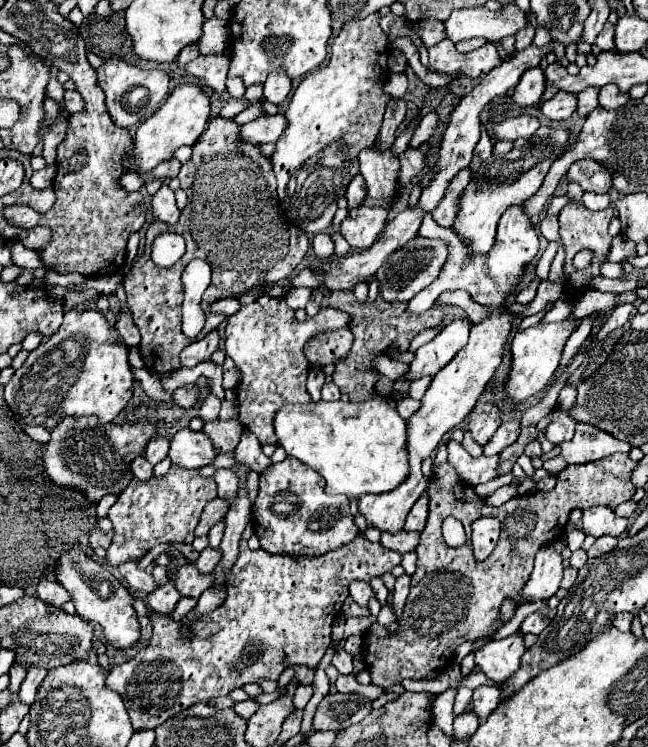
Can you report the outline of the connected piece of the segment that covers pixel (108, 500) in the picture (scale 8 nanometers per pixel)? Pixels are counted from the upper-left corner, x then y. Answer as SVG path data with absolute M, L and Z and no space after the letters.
M113 494L104 496L97 505L96 515L97 519L106 518L108 510L115 503L117 497Z

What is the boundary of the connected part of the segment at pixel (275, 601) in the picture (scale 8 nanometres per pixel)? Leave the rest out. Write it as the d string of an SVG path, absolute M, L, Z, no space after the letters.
M355 537L349 545L313 559L295 559L291 555L267 555L267 551L251 551L247 547L247 541L241 539L239 559L227 575L225 603L215 611L203 615L201 619L189 623L189 627L193 627L191 639L183 639L183 635L179 633L183 621L153 615L153 643L141 649L131 661L113 665L107 671L107 687L121 695L133 727L139 731L155 729L175 713L195 703L207 701L211 697L229 695L237 687L257 683L257 679L269 677L277 681L281 671L291 665L305 665L309 669L317 669L325 647L331 641L331 623L349 595L349 583L353 579L371 581L373 577L381 577L383 573L391 571L399 563L399 553L383 547L381 543L371 543L365 537Z

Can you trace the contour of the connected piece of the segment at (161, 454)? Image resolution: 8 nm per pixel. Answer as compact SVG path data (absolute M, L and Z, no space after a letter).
M153 439L153 441L149 441L149 445L145 449L145 459L151 465L157 465L159 461L163 461L167 457L167 449L169 449L169 439Z

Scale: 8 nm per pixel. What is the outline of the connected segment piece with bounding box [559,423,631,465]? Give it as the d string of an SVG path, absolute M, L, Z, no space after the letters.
M577 423L575 437L571 441L565 441L559 445L561 457L567 463L591 463L603 457L609 457L613 453L629 453L631 445L615 439L613 435L607 435L607 431L599 431L599 427L591 423Z

